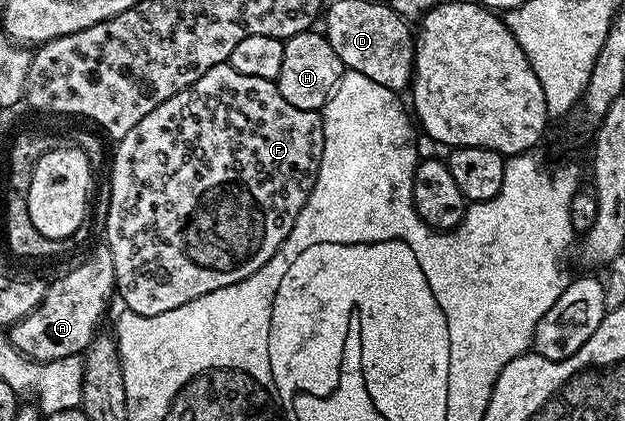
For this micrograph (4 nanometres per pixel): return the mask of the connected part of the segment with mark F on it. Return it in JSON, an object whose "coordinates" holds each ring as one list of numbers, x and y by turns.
{"coordinates":[[225,62,219,67,208,69,208,73,204,73,204,77,200,77,191,87,185,87,168,101,156,105,156,109,152,109,144,121,136,124,123,139,117,140,115,147,118,148,114,151,114,168,110,171,110,204,106,207,104,243,112,253,114,285,117,298,122,298,121,306,137,315,152,317,168,313,168,309,176,309,196,297,204,297,204,293,236,285,256,273,256,269,263,267,273,257,294,227,300,209,304,209,314,188,320,157,324,153,324,129,321,114,308,109,296,109,296,105,284,101,277,82,260,77,244,77,244,73,236,73,236,69]]}

